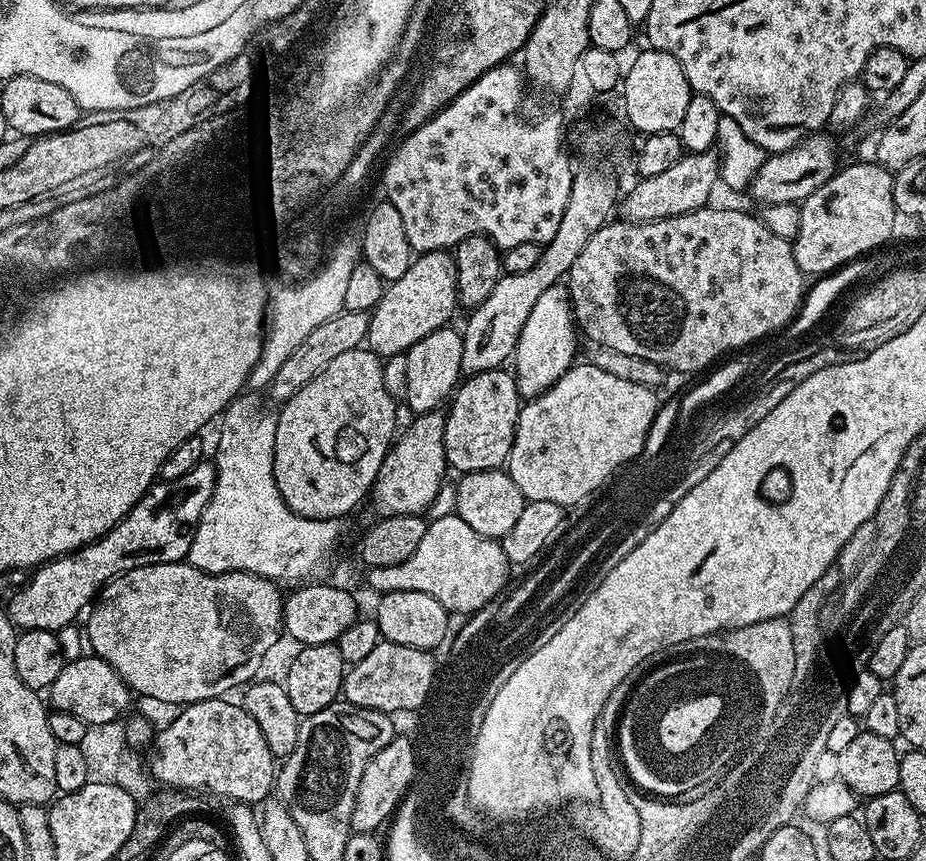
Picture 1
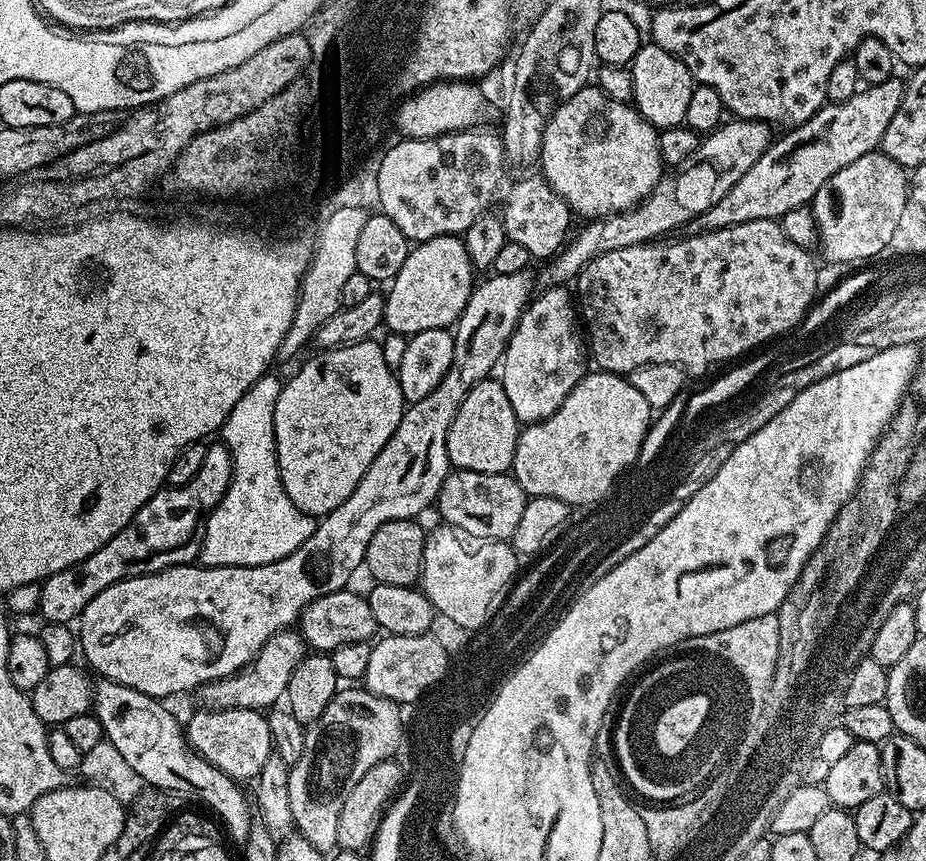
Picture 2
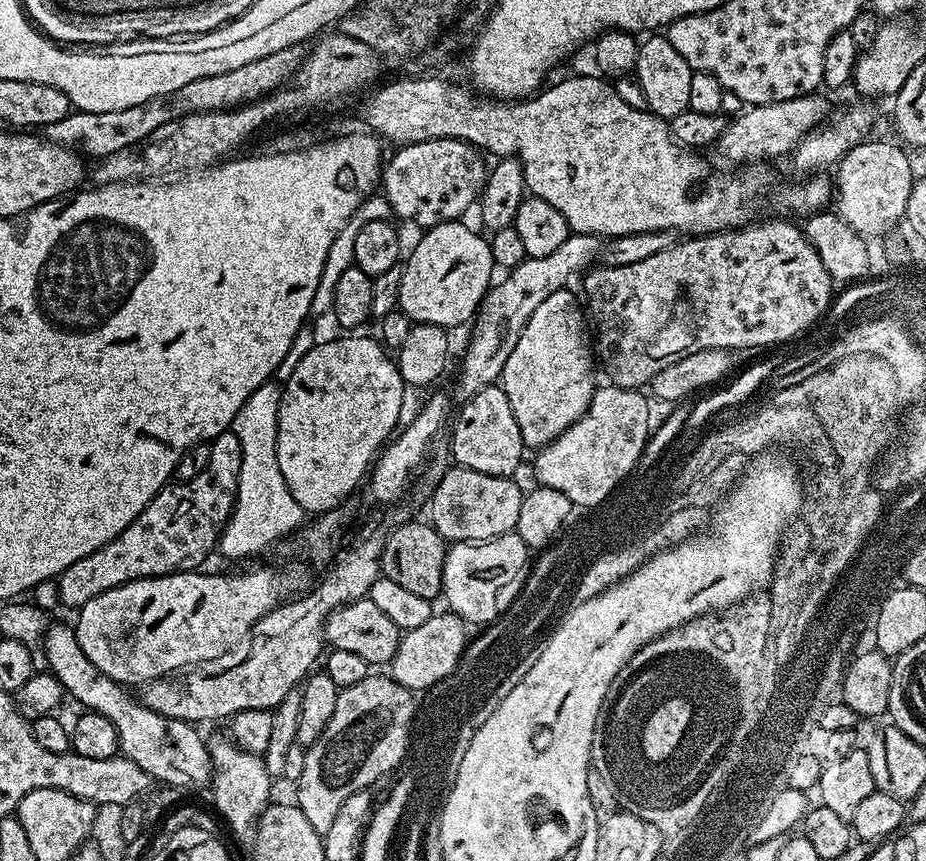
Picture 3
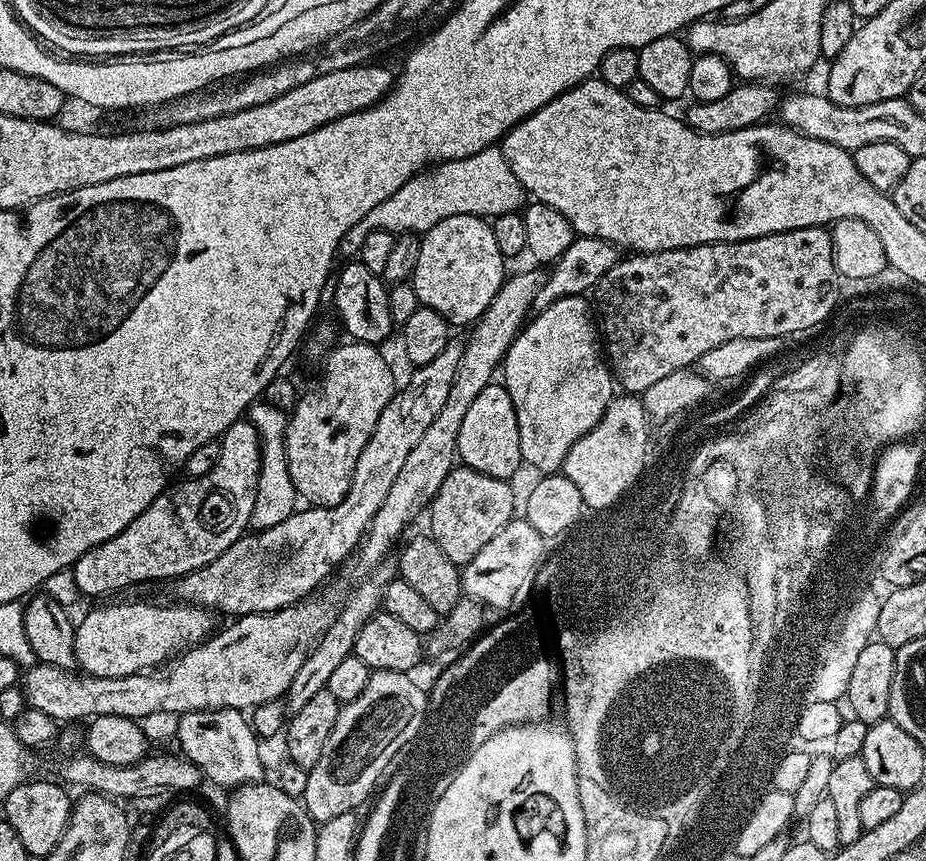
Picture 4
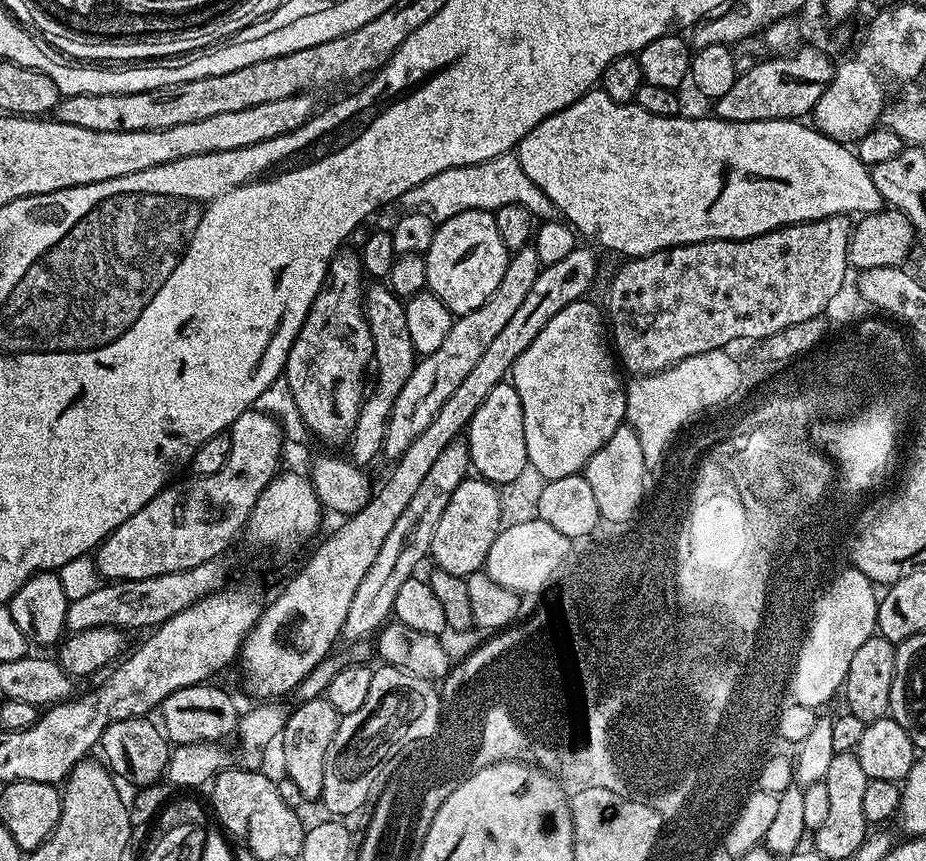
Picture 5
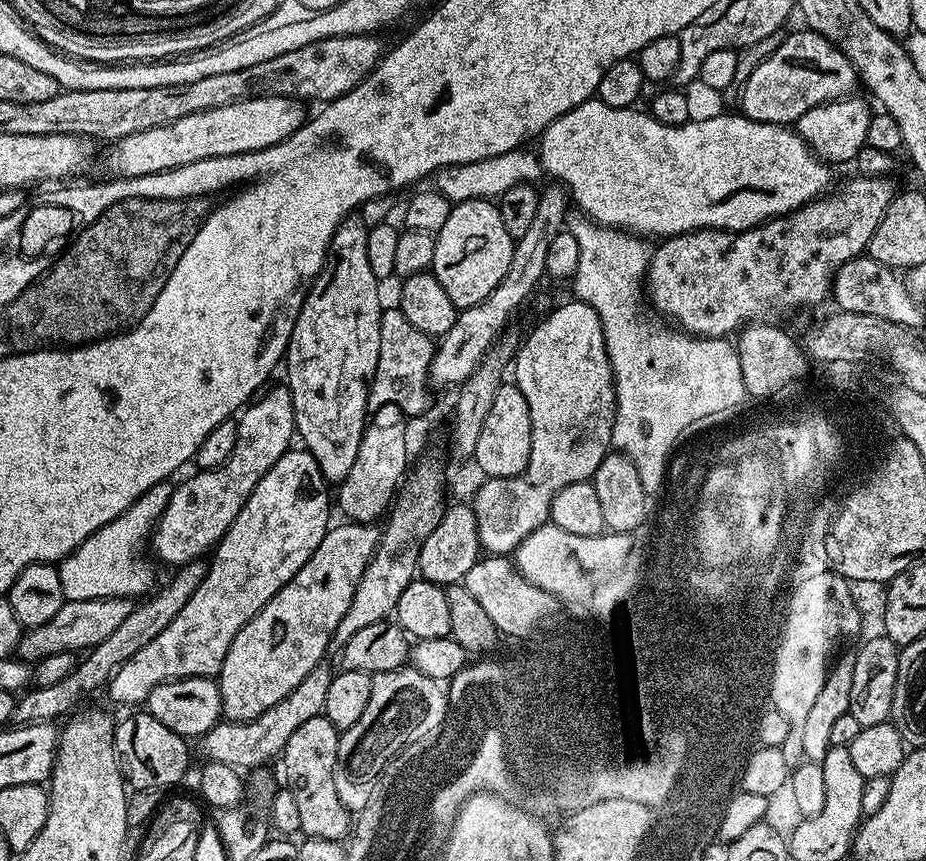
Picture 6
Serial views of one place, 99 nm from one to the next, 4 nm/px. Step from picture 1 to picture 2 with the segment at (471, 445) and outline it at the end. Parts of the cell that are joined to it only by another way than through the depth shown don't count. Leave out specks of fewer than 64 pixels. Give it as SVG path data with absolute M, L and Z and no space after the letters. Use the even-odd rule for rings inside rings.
M489 378L478 382L466 394L458 414L454 414L448 431L448 463L456 470L474 470L482 474L507 473L512 466L516 439L522 431L506 398L506 390L499 379Z

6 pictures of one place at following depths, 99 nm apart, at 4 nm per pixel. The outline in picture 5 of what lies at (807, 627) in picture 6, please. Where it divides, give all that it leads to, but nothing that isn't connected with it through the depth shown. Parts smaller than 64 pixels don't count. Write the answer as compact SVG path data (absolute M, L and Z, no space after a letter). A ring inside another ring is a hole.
M851 570L843 573L830 588L824 606L820 600L820 610L814 618L810 640L801 650L800 666L794 680L794 692L800 702L813 704L815 709L819 709L841 691L855 651L877 631L878 604L878 592L872 581Z

